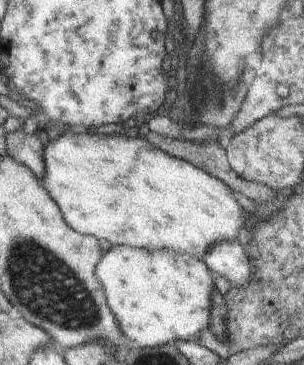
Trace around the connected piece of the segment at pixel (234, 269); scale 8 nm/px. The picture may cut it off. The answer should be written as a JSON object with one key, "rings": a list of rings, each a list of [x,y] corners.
{"rings":[[[238,240],[214,243],[205,251],[202,260],[215,276],[222,275],[232,286],[247,286],[253,278],[249,257]]]}

